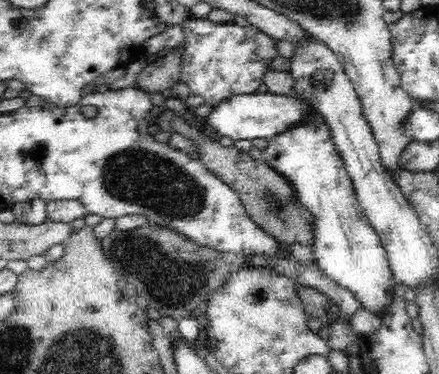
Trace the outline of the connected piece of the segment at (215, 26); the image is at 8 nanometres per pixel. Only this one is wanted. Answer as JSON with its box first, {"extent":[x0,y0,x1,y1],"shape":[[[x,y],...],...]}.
{"extent":[181,16,278,106],"shape":[[[189,16],[181,22],[185,37],[183,40],[183,55],[181,60],[181,82],[186,82],[190,94],[202,96],[204,104],[216,106],[221,100],[226,100],[234,95],[256,93],[263,84],[264,73],[270,66],[272,59],[278,56],[278,49],[274,45],[276,39],[258,30],[255,26],[240,26],[235,22],[215,23],[204,18]]]}

